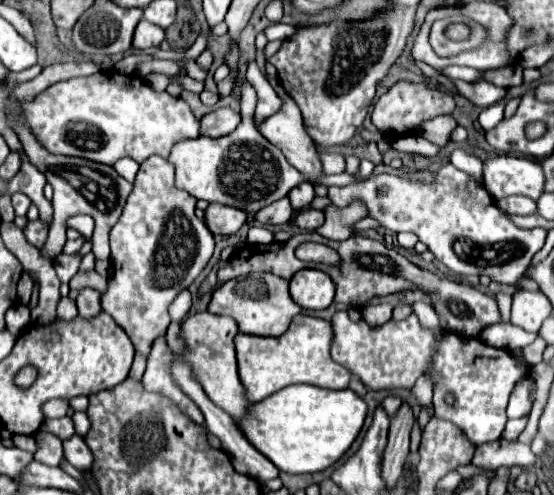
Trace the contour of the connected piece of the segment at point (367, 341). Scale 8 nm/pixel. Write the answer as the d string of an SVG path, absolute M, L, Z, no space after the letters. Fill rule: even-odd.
M338 311L332 317L332 329L332 359L344 365L350 373L358 375L368 389L410 389L414 381L430 369L434 381L436 417L458 425L474 445L500 439L508 421L508 397L514 385L528 373L528 369L510 353L494 349L480 339L464 339L456 333L446 333L442 341L436 341L432 331L420 327L416 315L410 315L404 321L388 321L380 327L372 327L364 319L354 323L346 311ZM446 395L454 395L452 407L446 403Z

